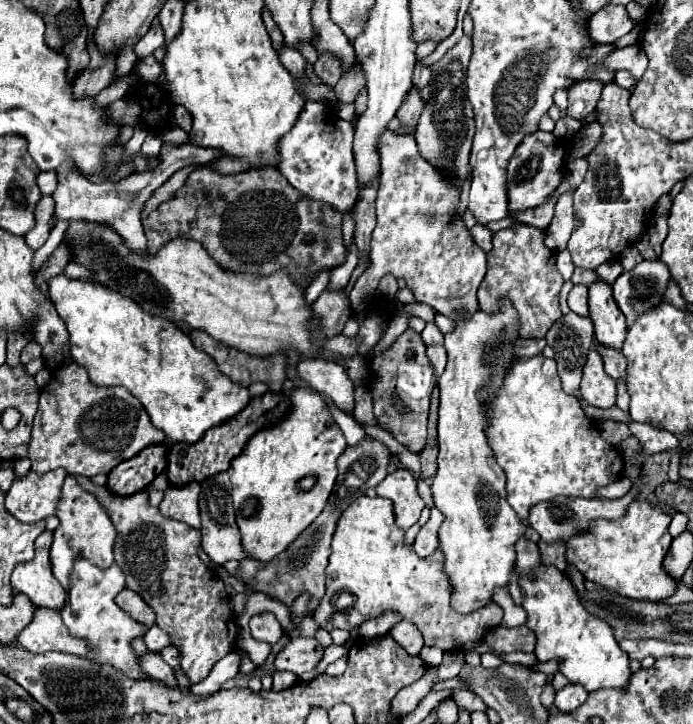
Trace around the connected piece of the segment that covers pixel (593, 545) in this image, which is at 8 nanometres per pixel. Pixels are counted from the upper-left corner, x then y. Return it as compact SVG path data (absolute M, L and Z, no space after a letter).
M634 499L622 519L596 519L588 531L566 541L566 559L592 583L608 587L618 595L642 601L664 601L676 591L676 581L666 575L662 561L670 549L670 515L644 499Z

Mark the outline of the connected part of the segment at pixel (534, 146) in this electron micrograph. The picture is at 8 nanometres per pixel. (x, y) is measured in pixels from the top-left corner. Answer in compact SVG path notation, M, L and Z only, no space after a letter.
M536 131L534 135L524 137L522 145L516 149L506 167L506 193L510 213L544 205L550 199L550 195L556 191L564 177L564 157L566 143L556 139L552 133Z

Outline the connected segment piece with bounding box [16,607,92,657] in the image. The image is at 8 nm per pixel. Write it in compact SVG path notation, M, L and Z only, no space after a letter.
M36 609L34 621L18 635L18 647L30 653L46 653L46 651L62 651L78 657L86 657L92 653L92 645L80 637L70 635L62 617L54 609Z

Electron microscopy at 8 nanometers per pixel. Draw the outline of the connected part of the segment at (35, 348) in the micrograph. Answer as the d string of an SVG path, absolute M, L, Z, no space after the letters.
M32 341L32 343L28 343L28 345L22 349L20 361L26 365L28 361L32 361L32 359L36 359L36 357L42 357L42 347L40 347L36 341Z

